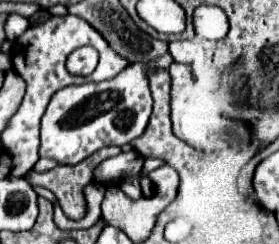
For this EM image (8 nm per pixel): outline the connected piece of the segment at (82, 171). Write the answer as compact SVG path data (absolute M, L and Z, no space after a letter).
M108 147L104 155L96 157L92 155L88 157L88 161L80 165L56 165L54 169L44 173L32 169L24 179L28 179L32 187L38 185L52 191L68 217L84 217L86 215L84 187L94 181L94 169L104 161L104 157L108 159L118 153L122 153L120 147Z

